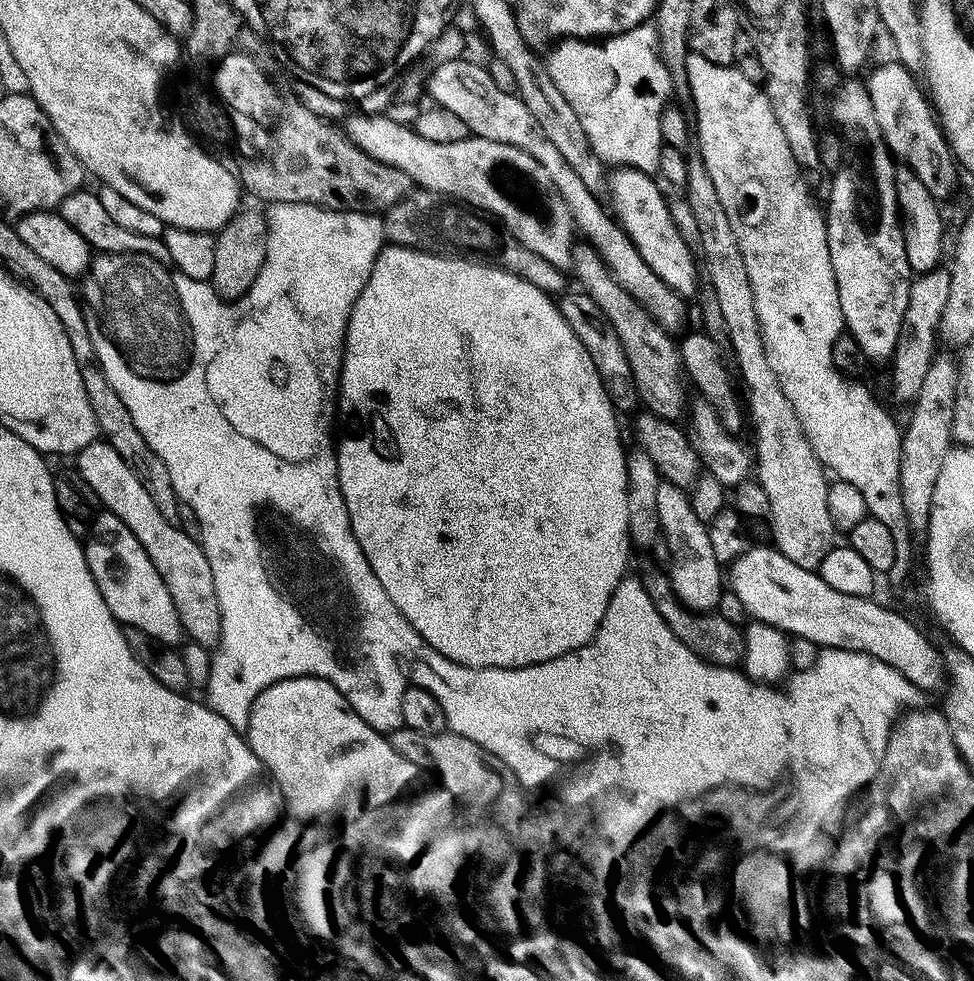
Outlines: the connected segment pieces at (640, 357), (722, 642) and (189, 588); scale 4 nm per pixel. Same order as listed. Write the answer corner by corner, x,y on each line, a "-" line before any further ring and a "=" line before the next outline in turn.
587,242
575,245
575,272
576,280
580,283
577,285
587,296
594,298
594,302
598,302
598,308
602,314
606,314
610,326
614,326
622,342
622,350
626,350
626,358
634,370
634,382
643,407
664,420
679,421
686,412
686,377
682,371
677,341
612,276
600,253
=
655,568
648,570
641,577
644,589
675,637
709,664
717,664
719,668
736,668
744,658
744,632
736,629
724,616
716,616
717,614
712,612
698,613
688,609
677,599
672,588
671,577
665,571
=
98,438
90,446
75,453
75,460
75,471
80,472
86,482
90,482
97,501
107,511
122,518
126,526
130,526
130,534
142,542
142,550
146,550
150,562
154,562
154,570
162,574
162,582
166,582
166,590
170,590
170,598
174,598
174,610
178,610
184,636
196,640
200,648
215,649
222,634
222,614
218,606
218,594
214,590
214,574
210,574
210,562
200,541
188,538
179,524
171,524
162,518
162,510
154,506
150,494
146,494
142,482
138,482
134,470
122,462
122,454
118,454
114,446

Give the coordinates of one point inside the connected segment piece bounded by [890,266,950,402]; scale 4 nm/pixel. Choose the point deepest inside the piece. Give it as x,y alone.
913,355

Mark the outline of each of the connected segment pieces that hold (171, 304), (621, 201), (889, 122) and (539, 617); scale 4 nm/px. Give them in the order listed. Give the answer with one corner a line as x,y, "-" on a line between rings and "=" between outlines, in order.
102,252
91,257
90,270
84,273
82,283
84,283
83,295
88,295
87,303
92,303
91,311
100,322
100,327
104,329
104,333
116,343
116,349
124,355
124,360
130,366
130,370
134,370
134,374
138,374
147,380
174,380
185,368
188,367
190,359
190,329
188,321
184,318
184,312
180,309
180,300
176,297
176,287
172,281
173,273
169,271
165,265
160,264
154,258
150,258
146,254
138,254
137,252
127,252
126,254
114,254
113,252
=
617,167
608,178
608,192
613,204
611,207
638,254
642,254
646,266
650,266
650,270
654,270
654,274
658,274
660,280
666,282
678,295
691,298
696,292
698,260
692,248
682,240
678,226
670,216
668,200
652,179
649,173
639,172
636,168
=
891,63
874,69
866,76
870,102
874,102
874,114
878,114
878,126
882,126
884,140
893,157
903,167
918,174
918,179
926,186
926,190
930,190
936,201
944,202
956,188
958,165
952,155
952,148
948,145
931,99
923,87
920,89
916,85
917,77
903,64
=
385,246
385,247
383,247
383,248
381,248
381,249
380,249
380,257
378,257
378,258
377,258
377,259
376,259
376,261
375,261
375,262
374,262
374,270
373,270
373,271
372,271
372,273
371,273
371,274
370,274
370,278
369,278
369,279
368,279
368,281
367,281
367,282
366,282
366,286
365,286
365,287
364,287
364,289
363,289
363,290
362,290
362,294
358,294
358,302
357,302
357,303
356,303
356,305
355,305
355,306
354,306
354,310
353,310
353,311
352,311
352,313
351,313
351,314
350,314
350,318
349,318
349,319
348,319
348,335
347,335
347,336
345,336
345,337
344,337
344,361
342,361
342,363
341,363
341,364
340,364
340,383
339,383
339,385
338,385
338,436
339,436
339,440
338,440
338,443
337,443
337,444
336,444
336,465
337,465
337,466
338,466
338,482
339,482
339,483
340,483
340,489
341,489
341,490
342,490
342,498
343,498
343,499
344,499
344,501
345,501
345,502
346,502
346,510
347,510
347,511
348,511
348,517
349,517
349,518
350,518
350,522
351,522
351,523
352,523
352,529
353,529
353,530
354,530
354,538
358,538
358,546
362,546
362,554
366,554
366,562
370,562
370,570
374,570
374,574
375,574
375,575
376,575
376,577
377,577
377,578
378,578
378,582
382,582
382,590
386,590
386,594
390,594
390,602
394,602
394,606
398,606
398,610
399,610
399,611
400,611
400,612
401,612
401,614
403,614
403,616
404,616
404,617
406,617
406,618
407,618
407,619
408,619
408,621
409,621
409,622
410,622
410,626
414,626
414,630
418,630
418,634
422,634
422,638
423,638
423,639
424,639
424,641
426,641
426,643
427,643
427,644
429,644
429,645
430,645
430,646
434,646
434,650
438,650
438,654
442,654
442,655
443,655
443,656
445,656
445,657
446,657
446,658
450,658
450,659
451,659
451,660
452,660
452,661
454,661
454,663
456,663
456,664
461,664
461,665
462,665
462,666
470,666
470,667
471,667
471,668
525,668
525,667
526,667
526,666
530,666
530,665
531,665
531,664
541,664
541,663
542,663
542,662
546,662
546,661
547,661
547,660
553,660
553,659
554,659
554,658
558,658
558,657
559,657
559,656
561,656
561,655
562,655
562,654
566,654
566,653
567,653
567,652
572,652
572,651
574,651
574,650
575,650
575,648
580,648
580,647
581,647
581,646
582,646
582,645
583,645
583,644
589,644
589,642
590,642
590,641
591,641
591,640
592,640
592,635
593,635
593,634
595,634
595,632
596,632
596,631
597,631
597,630
598,630
598,629
600,629
600,623
601,623
601,622
602,622
602,618
603,618
603,617
604,617
604,615
605,615
605,614
606,614
606,606
607,606
607,605
608,605
608,603
609,603
609,602
610,602
610,598
611,598
611,597
612,597
612,595
613,595
613,594
614,594
614,590
615,590
615,589
616,589
616,587
617,587
617,586
618,586
618,582
619,582
619,581
620,581
620,580
622,580
622,579
624,579
624,577
625,577
625,575
626,575
626,569
624,569
624,567
626,567
626,566
627,566
627,564
628,564
628,548
629,548
629,549
630,549
630,537
629,537
629,535
628,535
628,462
627,462
627,459
626,459
626,447
625,447
625,448
624,448
624,444
623,444
623,442
622,442
622,441
620,441
620,428
619,428
619,426
618,426
618,425
616,425
616,419
618,419
618,413
617,413
617,411
616,411
616,409
615,409
615,408
613,408
613,407
612,407
612,403
611,403
611,402
610,402
610,398
609,398
609,397
608,397
608,395
607,395
607,394
606,394
606,390
605,390
605,389
604,389
604,387
603,387
603,386
602,386
602,378
598,378
598,370
594,370
594,362
593,362
593,361
592,361
592,359
591,359
591,358
590,358
590,354
586,354
586,346
582,346
582,342
578,342
578,338
577,338
577,337
576,337
576,335
575,335
575,334
574,334
574,330
570,330
570,326
569,326
569,325
568,325
568,323
567,323
567,322
566,322
566,318
562,318
562,314
561,314
561,313
560,313
560,309
559,309
559,307
557,307
557,305
556,305
556,304
555,304
555,303
554,303
554,300
553,300
553,297
552,297
552,296
551,296
551,295
549,295
549,293
547,293
547,292
543,292
543,291
542,291
542,290
538,290
538,289
537,289
537,288
535,288
535,287
534,287
534,286
530,286
530,282
526,282
526,281
525,281
525,280
523,280
523,279
522,279
522,278
518,278
518,277
517,277
517,276
515,276
515,275
514,275
514,274
510,274
510,273
509,273
509,272
503,272
503,270
501,270
501,269
500,269
500,268
498,268
498,267
495,267
495,266
493,266
493,265
492,265
492,264
491,264
491,263
488,263
488,262
477,262
477,261
475,261
475,260
466,260
466,259
463,259
463,258
457,258
457,257
454,257
454,256
433,256
433,255
432,255
432,253
431,253
431,252
419,252
419,251
418,251
418,250
414,250
414,249
413,249
413,248
398,248
398,247
395,247
395,246

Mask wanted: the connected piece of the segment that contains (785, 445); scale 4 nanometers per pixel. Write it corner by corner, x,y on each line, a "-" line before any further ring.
689,151
686,157
688,169
684,188
702,238
698,251
702,257
702,268
708,271
708,280
712,283
710,292
717,296
719,309
725,316
726,340
728,344
732,343
732,352
744,379
750,428
752,424
756,431
754,476
770,498
770,540
781,554
790,558
790,562
816,570
834,547
830,510
826,510
826,490
830,480
802,430
802,422
798,422
798,414
794,414
794,406
790,406
790,398
786,398
778,382
778,374
774,374
770,366
770,358
766,358
764,336
760,332
758,310
754,306
754,290
750,286
750,274
746,274
746,258
742,258
742,246
738,246
730,218
718,199
714,178
710,178
710,170
706,170
700,151

